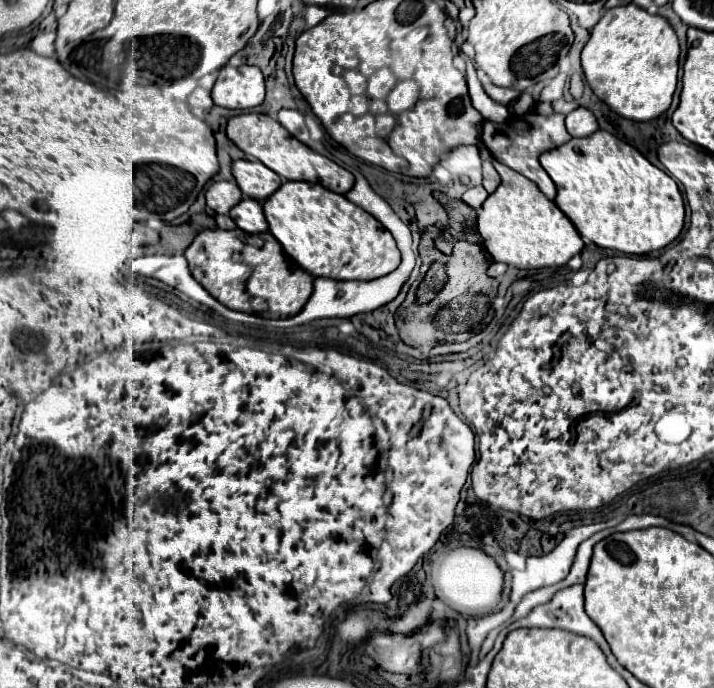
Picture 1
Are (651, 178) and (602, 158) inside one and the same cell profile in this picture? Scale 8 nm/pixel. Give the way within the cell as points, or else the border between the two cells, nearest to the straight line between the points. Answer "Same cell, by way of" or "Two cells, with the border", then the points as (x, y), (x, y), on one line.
Same cell, by way of (623, 161)

